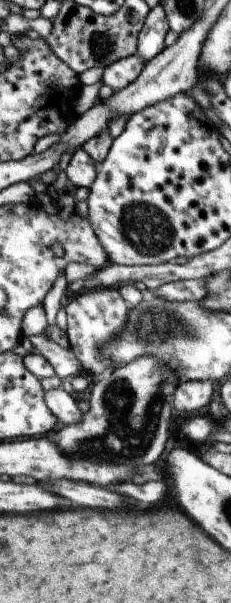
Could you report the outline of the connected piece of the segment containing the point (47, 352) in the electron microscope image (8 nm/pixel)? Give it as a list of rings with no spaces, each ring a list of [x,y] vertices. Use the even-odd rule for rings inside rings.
[[[43,334],[29,337],[32,346],[45,357],[59,378],[81,375],[84,366],[69,348],[60,347],[55,341],[46,339]]]

